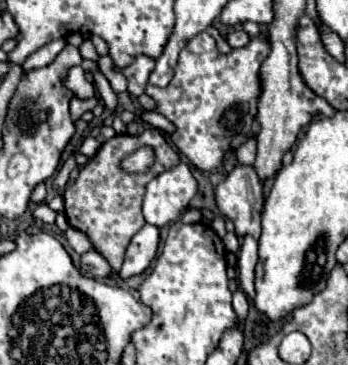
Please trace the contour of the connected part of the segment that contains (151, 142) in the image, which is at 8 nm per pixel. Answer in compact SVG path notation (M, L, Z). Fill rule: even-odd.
M149 128L139 136L115 136L111 140L107 140L97 154L87 162L85 168L81 168L79 178L67 186L65 194L63 194L63 202L65 202L65 214L67 220L73 228L85 232L97 252L107 258L107 262L113 268L121 268L123 258L125 258L125 248L129 244L129 240L133 238L133 234L145 224L145 218L141 214L141 200L143 200L143 192L145 192L145 184L149 180L153 180L157 174L161 174L163 170L175 166L179 162L179 154L167 144L165 136L161 130L157 128ZM139 146L151 146L157 152L157 160L151 166L151 170L147 174L143 174L143 178L131 178L129 174L119 170L119 162L127 152L137 150Z

